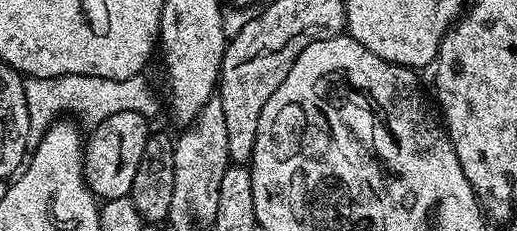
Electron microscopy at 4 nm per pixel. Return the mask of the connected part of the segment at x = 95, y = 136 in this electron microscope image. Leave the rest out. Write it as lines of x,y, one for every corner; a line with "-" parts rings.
122,110
122,114
110,114
106,122
91,129
84,149
84,181
101,201
129,195
134,186
134,174
138,174
138,162
142,162
142,150
150,135
149,117
134,114
134,110

